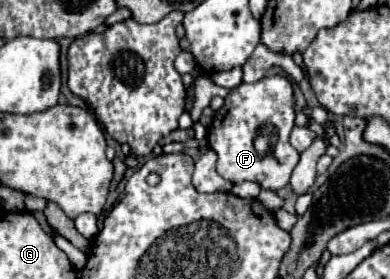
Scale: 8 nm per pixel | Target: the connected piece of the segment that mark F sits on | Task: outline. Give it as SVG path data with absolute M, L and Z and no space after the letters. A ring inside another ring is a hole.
M266 76L254 84L240 84L224 98L224 106L214 114L208 128L208 146L216 152L218 174L232 182L242 184L246 180L258 182L264 190L282 190L292 170L296 168L300 154L288 142L294 128L294 84L286 76ZM264 110L264 112L258 112ZM216 128L216 140L214 140Z

